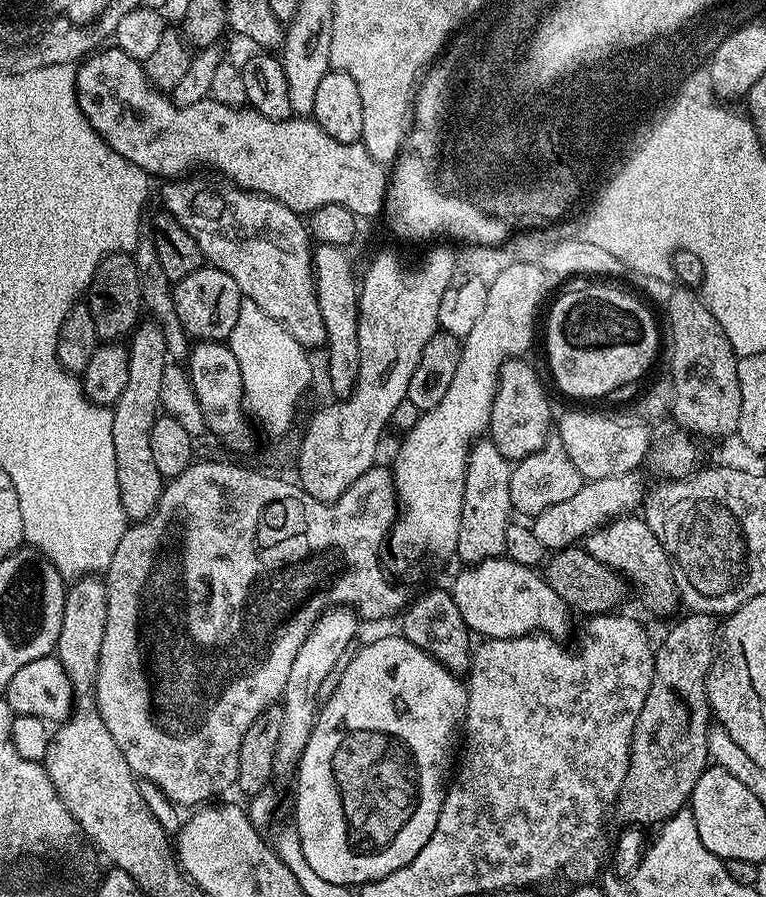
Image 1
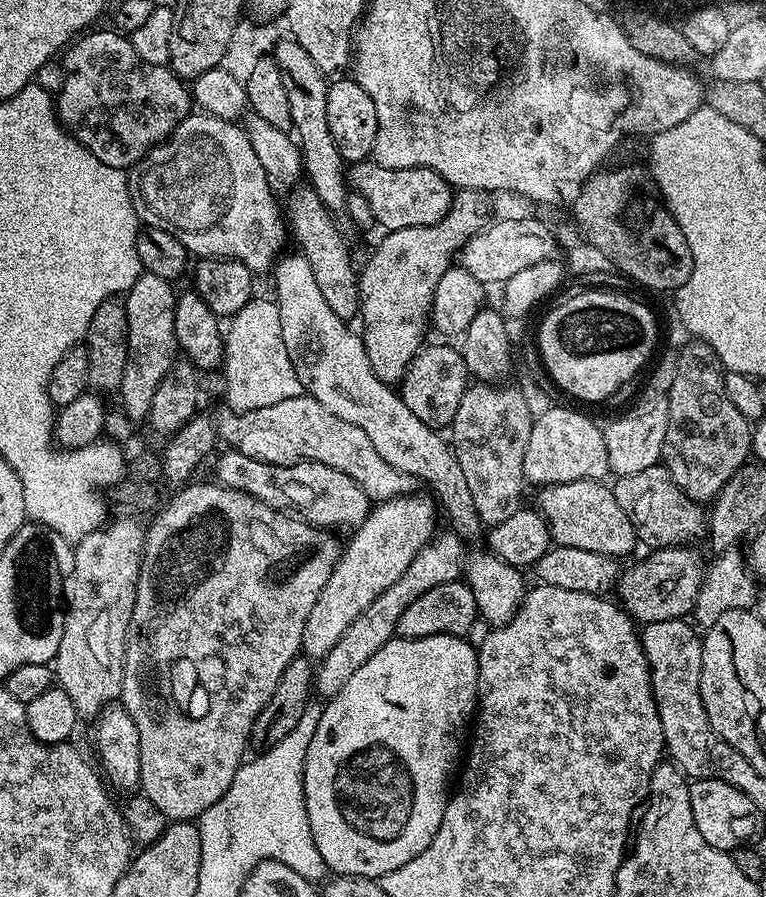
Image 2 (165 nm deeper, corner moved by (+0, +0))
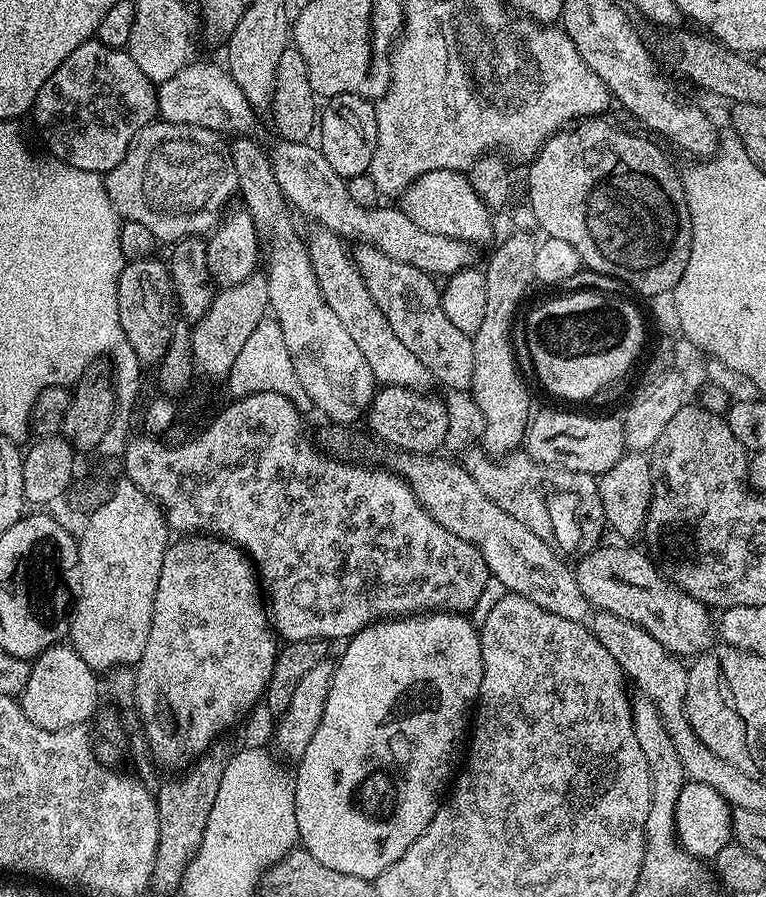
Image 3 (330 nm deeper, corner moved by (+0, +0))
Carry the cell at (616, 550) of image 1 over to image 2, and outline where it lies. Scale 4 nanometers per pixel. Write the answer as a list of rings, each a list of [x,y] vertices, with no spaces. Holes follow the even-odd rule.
[[[579,480],[565,484],[550,484],[539,489],[538,511],[548,524],[548,533],[559,546],[574,546],[578,550],[590,550],[594,554],[623,558],[632,547],[637,547],[638,537],[630,518],[618,506],[611,487],[598,480]]]

